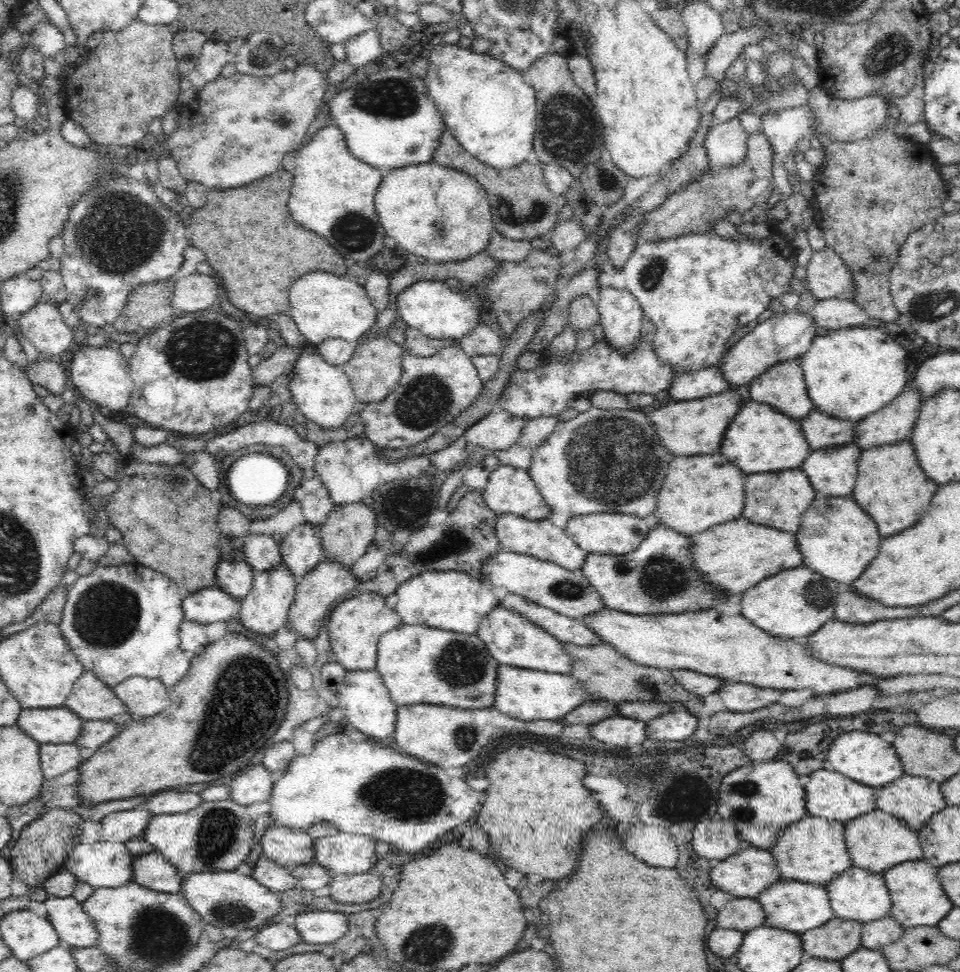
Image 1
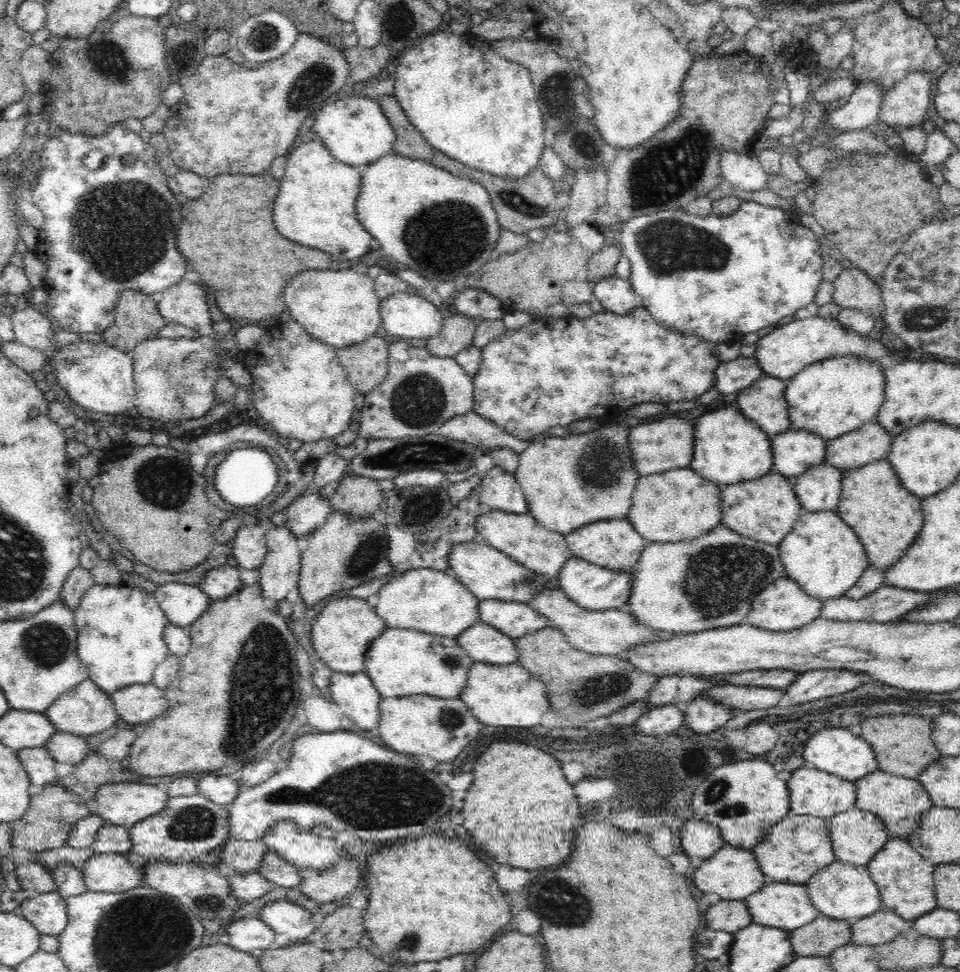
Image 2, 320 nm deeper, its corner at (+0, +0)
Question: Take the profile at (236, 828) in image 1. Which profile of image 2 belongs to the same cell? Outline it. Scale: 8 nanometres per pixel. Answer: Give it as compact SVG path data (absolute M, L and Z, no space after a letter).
M174 796L167 802L163 811L138 821L128 827L133 850L146 862L168 860L168 862L187 862L196 856L204 856L229 840L229 814L224 805L216 804L204 796Z

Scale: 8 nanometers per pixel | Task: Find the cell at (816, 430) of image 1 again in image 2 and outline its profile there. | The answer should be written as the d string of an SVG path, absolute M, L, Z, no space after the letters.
M788 430L777 434L771 439L774 464L771 470L784 476L795 478L806 472L810 467L824 464L827 440L805 430Z

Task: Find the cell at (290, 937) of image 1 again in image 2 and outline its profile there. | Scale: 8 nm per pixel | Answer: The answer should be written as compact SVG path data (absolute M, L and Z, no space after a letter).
M240 918L227 926L230 947L242 952L252 952L256 948L270 948L274 942L274 931L260 918Z

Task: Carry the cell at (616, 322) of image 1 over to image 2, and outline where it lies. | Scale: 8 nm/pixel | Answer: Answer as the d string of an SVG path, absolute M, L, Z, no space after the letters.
M614 275L592 284L593 295L598 297L605 310L618 315L630 314L636 307L642 307L642 297L632 288L630 279Z

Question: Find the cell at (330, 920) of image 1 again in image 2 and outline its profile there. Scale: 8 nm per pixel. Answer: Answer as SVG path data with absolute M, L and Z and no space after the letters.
M273 901L258 911L258 918L262 919L274 931L274 942L267 949L288 947L292 943L304 942L313 933L318 922L318 916L304 906L286 902Z

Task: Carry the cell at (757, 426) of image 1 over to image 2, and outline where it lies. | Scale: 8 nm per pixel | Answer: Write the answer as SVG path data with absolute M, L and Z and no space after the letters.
M725 407L695 418L694 456L689 467L714 484L736 484L772 472L771 438L736 407Z

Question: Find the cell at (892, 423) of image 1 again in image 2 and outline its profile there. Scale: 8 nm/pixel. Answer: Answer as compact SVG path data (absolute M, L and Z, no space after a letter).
M872 420L844 436L827 440L824 464L845 472L872 462L884 461L894 437Z

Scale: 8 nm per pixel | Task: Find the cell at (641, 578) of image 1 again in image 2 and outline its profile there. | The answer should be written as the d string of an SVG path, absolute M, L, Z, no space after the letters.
M574 556L566 561L557 576L558 586L568 595L568 598L582 608L592 611L625 609L632 581L631 571L618 572L610 568L602 568L599 565Z

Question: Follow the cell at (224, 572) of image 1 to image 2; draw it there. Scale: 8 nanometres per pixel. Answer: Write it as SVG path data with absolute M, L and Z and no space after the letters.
M227 563L207 571L197 584L212 600L223 599L235 593L242 586L235 566Z

